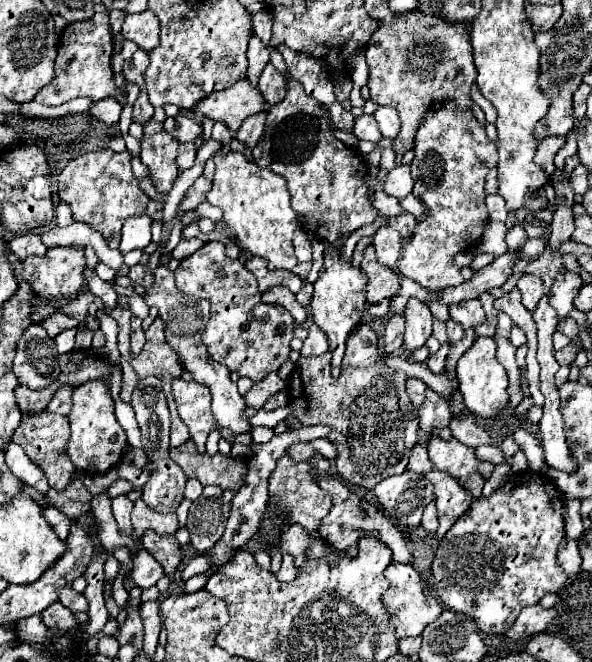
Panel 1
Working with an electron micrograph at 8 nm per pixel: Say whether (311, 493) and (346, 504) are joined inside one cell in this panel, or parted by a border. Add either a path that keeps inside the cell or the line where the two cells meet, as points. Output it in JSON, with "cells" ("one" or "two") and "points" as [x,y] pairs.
{"cells":"two","points":[[315,534],[320,523],[328,515],[330,509],[332,509],[332,498],[327,491],[324,491],[319,486],[317,477]]}

